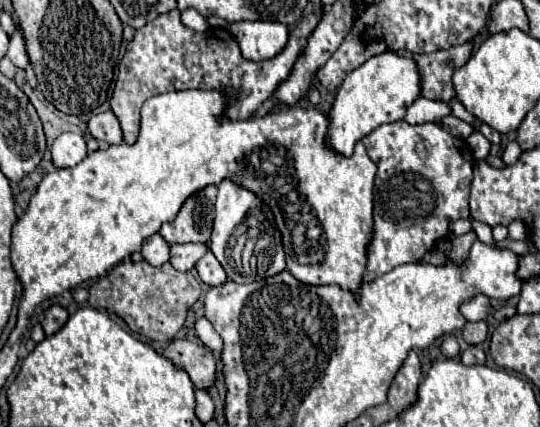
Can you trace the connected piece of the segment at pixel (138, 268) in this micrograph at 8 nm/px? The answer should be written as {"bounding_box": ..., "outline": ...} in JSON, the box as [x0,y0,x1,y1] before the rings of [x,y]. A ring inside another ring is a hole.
{"bounding_box":[89,261,201,341],"outline":[[[123,261],[89,287],[89,305],[119,315],[131,331],[147,339],[171,341],[183,327],[187,311],[195,305],[199,295],[201,285],[191,271],[187,273],[175,271],[171,263],[151,267],[145,261],[137,263]]]}

